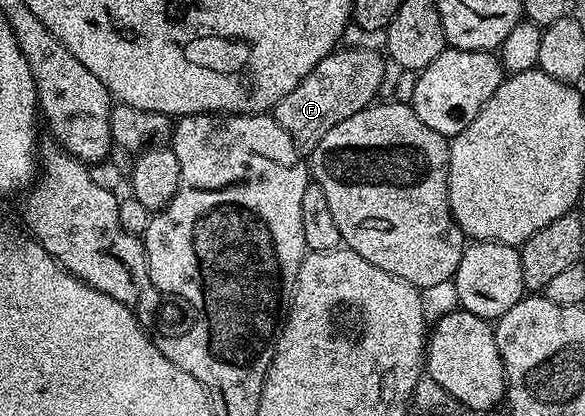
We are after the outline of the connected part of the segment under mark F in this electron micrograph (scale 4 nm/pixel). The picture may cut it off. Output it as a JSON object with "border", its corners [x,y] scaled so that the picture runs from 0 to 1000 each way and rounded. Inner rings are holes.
{"border":[[[578,115],[562,130],[477,250],[468,255],[463,272],[467,284],[504,337],[504,346],[516,363],[532,365],[593,279],[607,279],[621,260],[639,252],[646,233],[644,214],[651,207],[651,195],[658,188],[658,149],[643,118],[602,118]],[[658,147],[658,149],[656,149]],[[639,233],[639,236],[638,236]]]}

